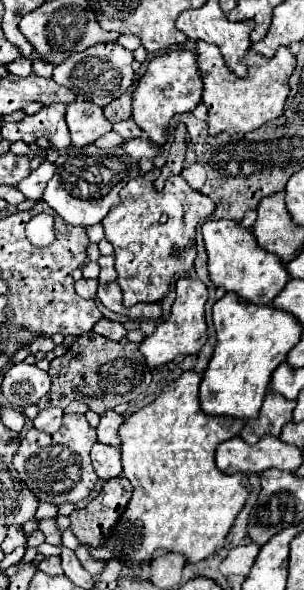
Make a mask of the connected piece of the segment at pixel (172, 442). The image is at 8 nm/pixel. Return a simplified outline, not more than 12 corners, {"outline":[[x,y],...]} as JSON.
{"outline":[[195,372],[119,426],[133,496],[103,548],[197,564],[249,496],[215,448],[245,422],[199,408]]}

